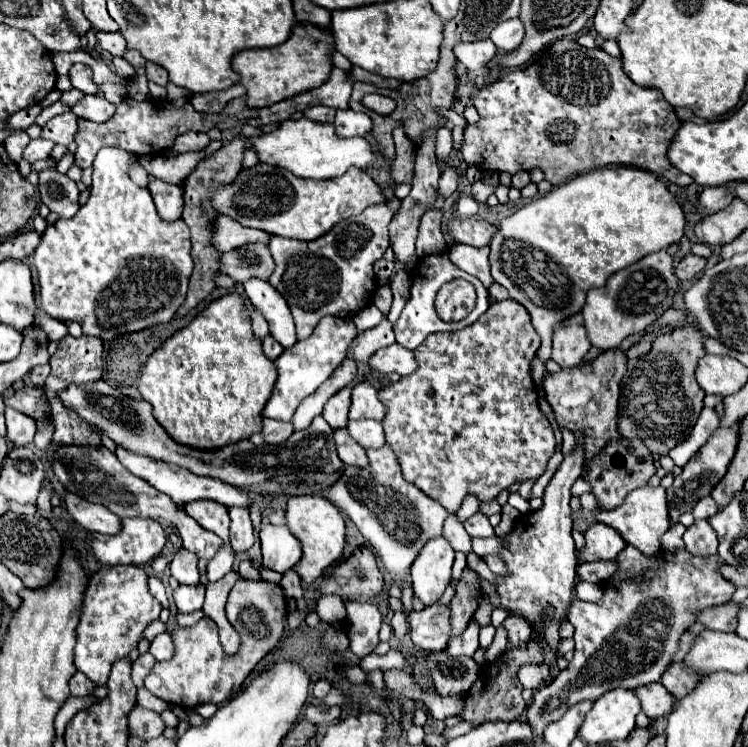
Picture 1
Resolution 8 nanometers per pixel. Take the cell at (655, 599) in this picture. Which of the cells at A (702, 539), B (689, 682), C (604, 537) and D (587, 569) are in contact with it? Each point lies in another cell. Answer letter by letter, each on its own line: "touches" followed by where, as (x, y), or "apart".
A: touches (698, 554)
B: touches (663, 671)
C: touches (620, 552)
D: touches (613, 573)

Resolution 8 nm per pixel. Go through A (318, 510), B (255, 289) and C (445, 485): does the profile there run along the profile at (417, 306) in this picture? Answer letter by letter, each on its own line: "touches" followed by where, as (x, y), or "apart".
A: apart
B: apart
C: touches (454, 330)

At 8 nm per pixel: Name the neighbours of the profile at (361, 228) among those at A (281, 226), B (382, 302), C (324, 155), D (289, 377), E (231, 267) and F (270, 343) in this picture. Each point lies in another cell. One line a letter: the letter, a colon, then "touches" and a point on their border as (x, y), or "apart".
A: touches (309, 240)
B: touches (373, 293)
C: apart
D: touches (320, 320)
E: touches (272, 261)
F: apart

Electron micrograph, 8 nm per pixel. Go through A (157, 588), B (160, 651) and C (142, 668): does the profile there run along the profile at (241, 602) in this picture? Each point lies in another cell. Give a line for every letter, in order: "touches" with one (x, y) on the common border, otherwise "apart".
A: apart
B: touches (174, 650)
C: touches (148, 674)

